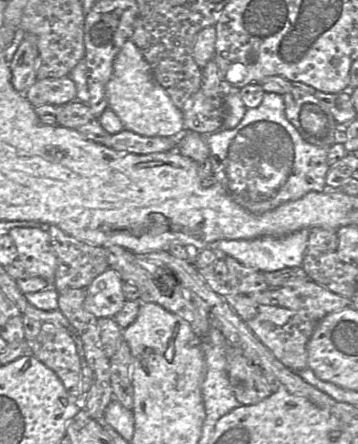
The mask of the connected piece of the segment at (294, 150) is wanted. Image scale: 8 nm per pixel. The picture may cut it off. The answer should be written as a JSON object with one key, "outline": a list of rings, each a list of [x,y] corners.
{"outline":[[[265,92],[261,103],[255,108],[247,108],[235,128],[221,128],[206,135],[205,139],[210,150],[213,177],[230,197],[252,213],[261,214],[285,202],[300,199],[311,191],[322,192],[327,189],[329,147],[312,145],[301,137],[285,116],[285,103],[280,94]]]}

